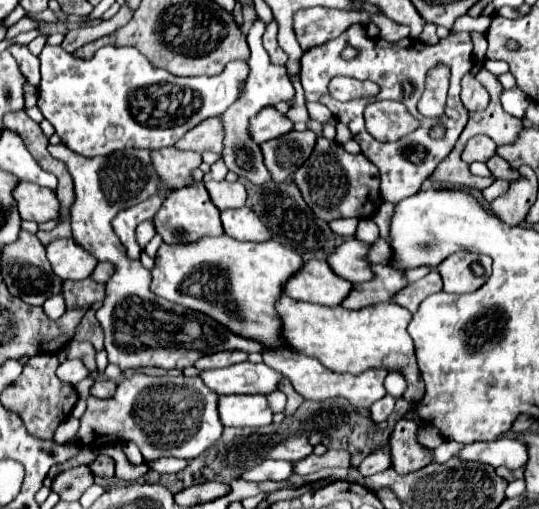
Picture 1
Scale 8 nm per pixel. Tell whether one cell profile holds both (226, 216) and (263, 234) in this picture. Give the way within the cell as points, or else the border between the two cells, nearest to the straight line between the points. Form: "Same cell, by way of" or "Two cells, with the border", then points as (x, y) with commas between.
Same cell, by way of (241, 229)

